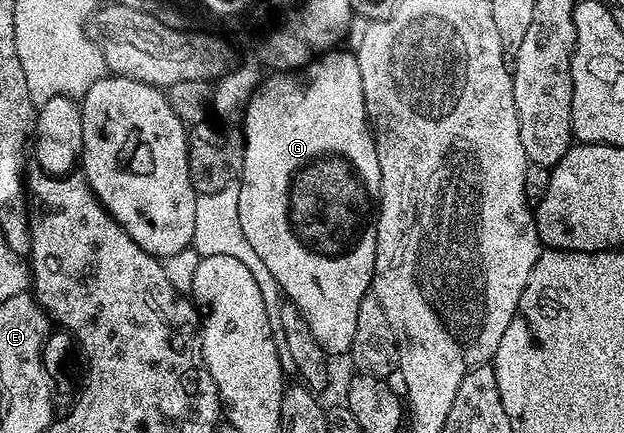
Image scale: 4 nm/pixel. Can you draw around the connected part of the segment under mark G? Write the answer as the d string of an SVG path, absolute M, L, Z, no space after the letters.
M342 48L326 52L317 60L311 61L305 68L297 72L278 72L275 78L261 83L250 95L244 107L246 119L240 122L242 135L246 138L244 148L244 164L242 176L238 182L240 188L240 226L252 249L264 260L266 267L278 281L281 293L289 301L300 308L304 320L308 320L308 328L312 328L312 336L322 345L327 355L345 355L356 336L356 316L360 312L360 304L368 297L374 281L374 265L376 264L376 244L378 243L378 220L376 203L382 193L380 180L380 160L376 156L376 144L370 128L370 120L366 116L366 100L360 78L360 64L353 53L345 54Z

